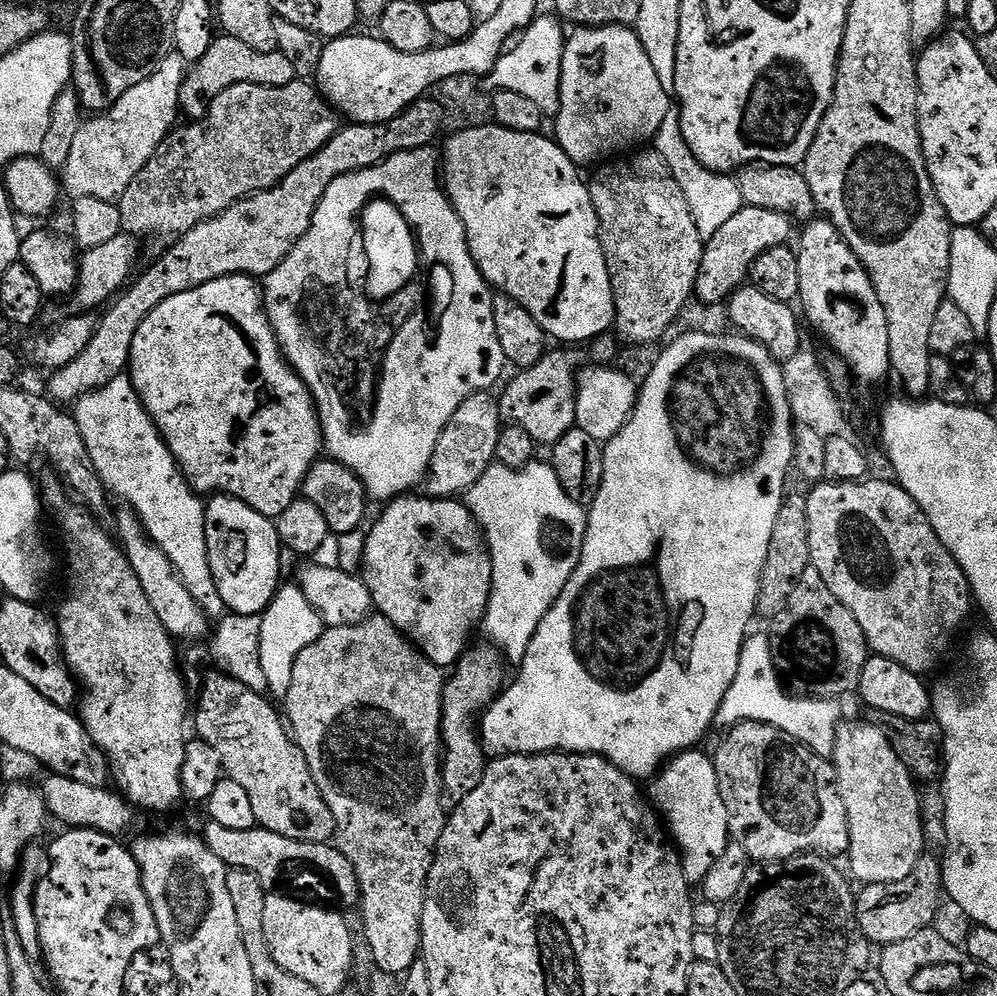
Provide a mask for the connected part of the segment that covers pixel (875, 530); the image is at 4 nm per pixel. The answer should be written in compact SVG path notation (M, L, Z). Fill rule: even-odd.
M872 479L820 482L813 492L807 493L811 567L822 574L822 582L830 586L830 594L854 614L875 655L890 658L917 674L932 672L947 658L960 627L974 612L972 588L962 566L942 546L942 538L934 534L934 526L930 526L912 495L891 479Z

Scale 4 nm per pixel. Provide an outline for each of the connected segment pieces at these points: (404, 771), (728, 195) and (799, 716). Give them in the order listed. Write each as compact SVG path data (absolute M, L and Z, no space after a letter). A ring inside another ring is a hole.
M373 614L367 620L354 626L325 627L323 634L306 650L298 654L294 662L294 670L290 678L290 690L282 698L283 711L286 713L287 723L290 725L291 735L300 753L306 758L310 766L310 774L320 791L324 805L336 823L334 833L335 847L350 862L354 874L358 878L360 887L360 903L358 911L364 919L364 940L372 951L370 960L384 971L403 977L404 973L414 966L420 956L420 923L424 909L424 895L428 885L428 875L432 864L436 860L436 847L444 833L446 823L446 809L442 795L442 741L440 739L440 722L442 720L442 702L444 701L444 685L446 683L445 669L434 666L430 658L426 658L412 641L407 640L386 617Z
M669 115L666 122L662 122L659 134L654 141L654 150L666 162L667 168L671 170L678 186L682 186L682 194L686 194L686 202L694 214L694 222L698 226L701 236L710 238L714 234L718 234L718 230L722 230L726 221L734 218L734 214L738 214L738 210L745 207L737 181L731 175L715 172L702 166L702 162L698 162L698 158L694 156L685 139L677 115Z
M749 635L740 651L738 674L734 674L734 682L730 682L730 690L726 690L722 706L718 706L715 727L727 730L732 725L746 720L769 724L790 734L799 744L805 744L812 752L825 758L831 757L832 751L836 749L836 732L842 723L839 703L836 700L819 698L799 700L780 685L780 676L776 672L779 671L772 657L771 639L767 635Z

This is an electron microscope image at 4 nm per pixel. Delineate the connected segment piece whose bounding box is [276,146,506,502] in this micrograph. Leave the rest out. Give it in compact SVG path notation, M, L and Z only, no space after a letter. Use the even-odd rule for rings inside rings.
M429 146L427 148L415 148L409 152L395 152L393 156L388 157L380 164L376 164L373 168L367 168L361 172L351 172L338 177L334 182L330 182L326 194L322 194L322 202L318 202L318 210L314 210L314 222L310 226L310 230L306 230L306 234L302 234L302 238L296 243L294 250L290 250L290 254L281 262L286 278L282 280L282 286L280 286L280 298L282 298L284 320L288 322L288 326L282 326L282 330L276 331L276 340L280 343L280 351L284 353L284 359L291 364L293 370L304 379L304 385L312 391L312 399L316 401L316 413L320 416L323 451L331 459L342 462L342 466L354 470L354 474L358 474L358 478L364 483L364 488L373 501L391 502L398 496L419 489L416 487L419 484L421 487L425 483L434 458L434 446L438 442L442 430L452 421L452 415L456 413L456 404L454 403L457 399L456 392L460 392L459 394L483 392L488 386L484 384L498 383L497 385L499 385L505 379L506 361L502 354L502 342L498 342L498 330L494 330L494 306L492 305L494 292L482 278L482 274L470 254L462 218L458 218L458 214L448 198L447 191L442 187L442 160L437 149L436 152L434 149L435 147ZM376 204L388 204L400 216L400 220L404 222L406 232L410 236L410 244L412 244L412 232L416 232L416 236L420 236L420 244L412 244L415 269L414 272L410 272L410 276L412 276L410 282L402 287L401 292L386 294L386 296L376 296L372 292L372 260L370 260L370 252L368 252L368 244L366 244L366 212ZM440 292L448 292L448 296L444 296L442 302L451 310L447 312L446 319L436 324L437 328L431 328L430 325L424 323L433 319L431 308L439 304ZM340 321L350 322L356 327L366 330L372 335L372 340L355 340L352 336L336 336L331 340L330 337L315 332L308 325L308 322Z

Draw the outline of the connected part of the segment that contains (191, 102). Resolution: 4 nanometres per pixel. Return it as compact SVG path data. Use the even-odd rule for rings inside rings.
M217 35L212 41L210 50L206 50L206 54L202 54L200 60L195 61L187 69L184 85L180 91L180 111L187 117L189 121L195 122L204 119L212 108L214 98L218 98L218 94L222 94L230 86L235 84L261 84L262 86L290 86L290 82L298 79L296 71L292 63L286 59L286 54L274 51L270 54L262 54L258 50L250 50L250 46L246 46L246 42L238 42L238 38Z

